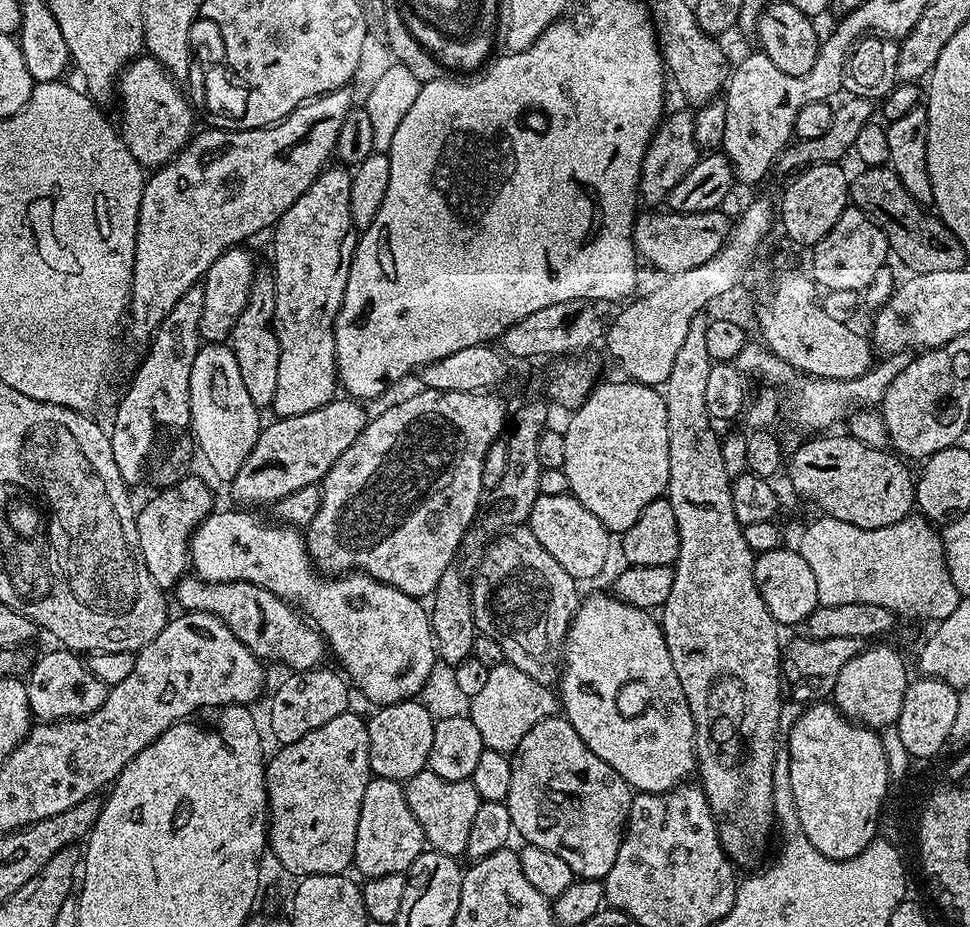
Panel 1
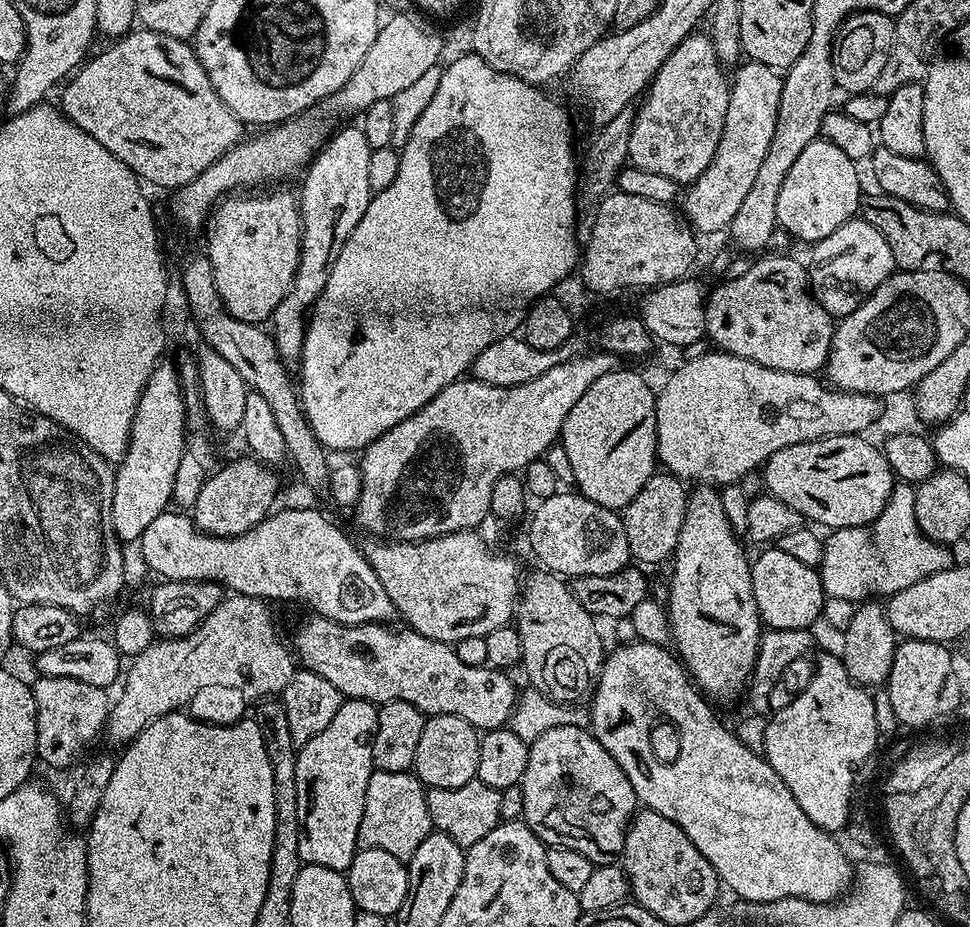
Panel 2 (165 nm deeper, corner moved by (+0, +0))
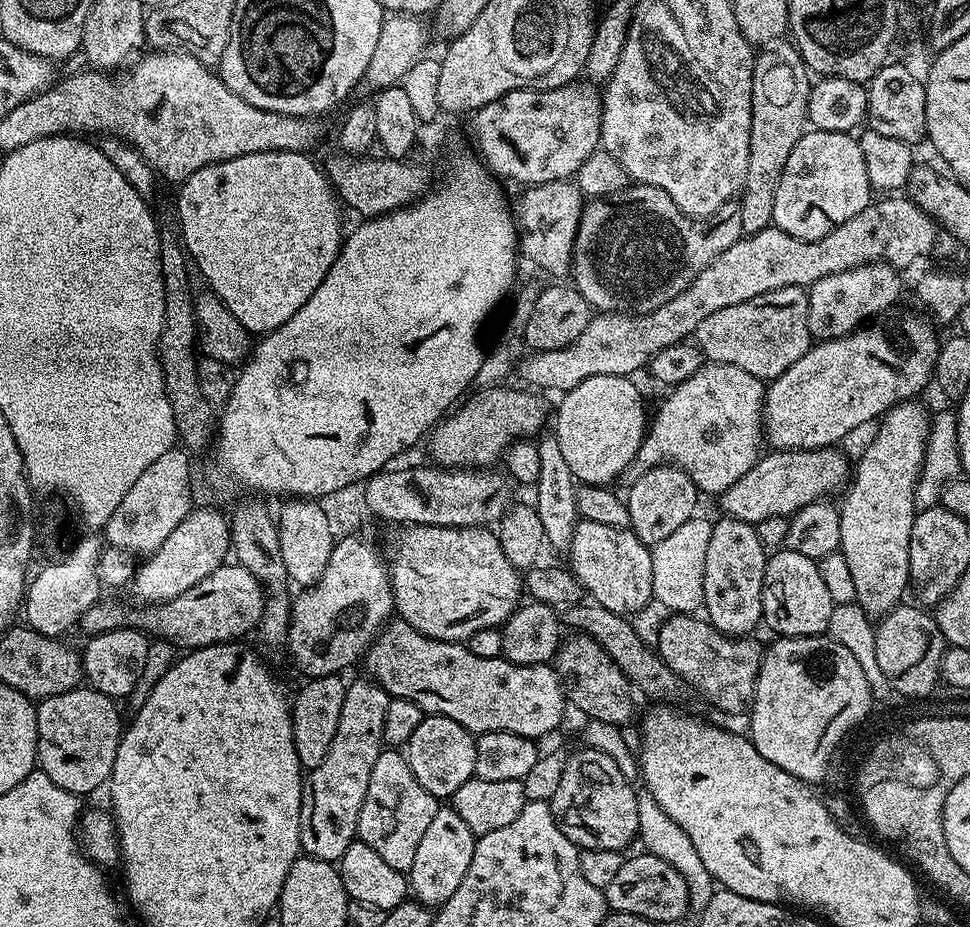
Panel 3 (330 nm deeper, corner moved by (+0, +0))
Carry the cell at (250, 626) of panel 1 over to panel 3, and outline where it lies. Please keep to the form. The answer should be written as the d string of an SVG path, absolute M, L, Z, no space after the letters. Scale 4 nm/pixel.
M399 618L372 641L367 660L367 675L382 685L389 697L414 702L426 714L454 718L473 734L509 732L541 738L550 735L564 716L566 693L555 667L511 664L500 656L478 658L463 643L432 640Z

